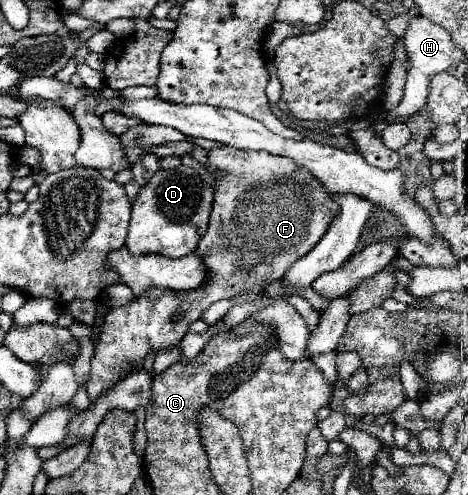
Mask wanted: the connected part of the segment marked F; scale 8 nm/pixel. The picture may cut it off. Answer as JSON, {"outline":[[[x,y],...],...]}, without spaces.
{"outline":[[[220,144],[218,148],[208,150],[208,164],[204,168],[208,172],[220,172],[220,176],[214,180],[214,204],[210,224],[196,248],[196,254],[200,254],[204,258],[204,264],[208,266],[208,284],[184,292],[152,286],[144,294],[136,296],[132,302],[110,308],[94,350],[92,372],[86,384],[88,396],[100,396],[100,392],[118,382],[112,380],[112,368],[120,368],[120,364],[128,364],[128,360],[144,360],[150,350],[162,350],[178,344],[188,332],[188,324],[198,320],[210,304],[224,298],[264,292],[268,284],[280,280],[296,260],[300,260],[320,242],[332,220],[340,214],[340,206],[336,206],[334,194],[328,194],[322,182],[318,182],[306,168],[300,168],[288,158]]]}

